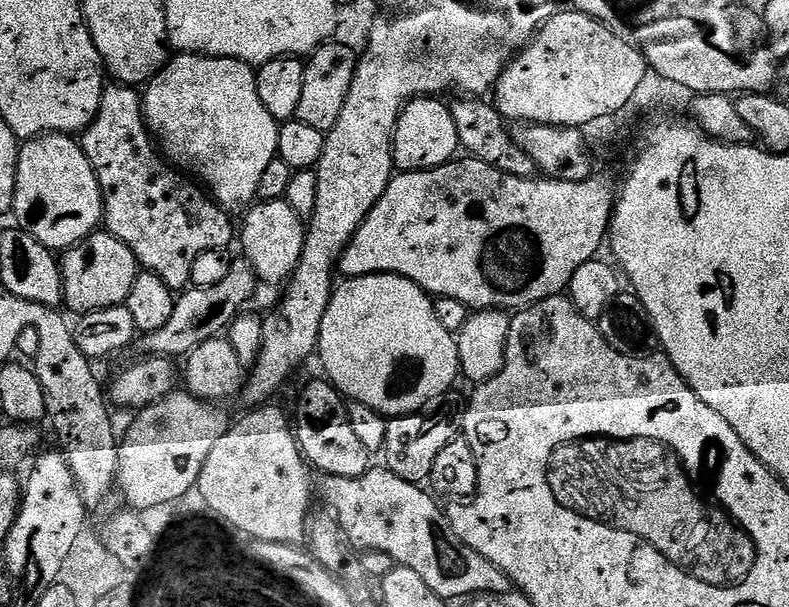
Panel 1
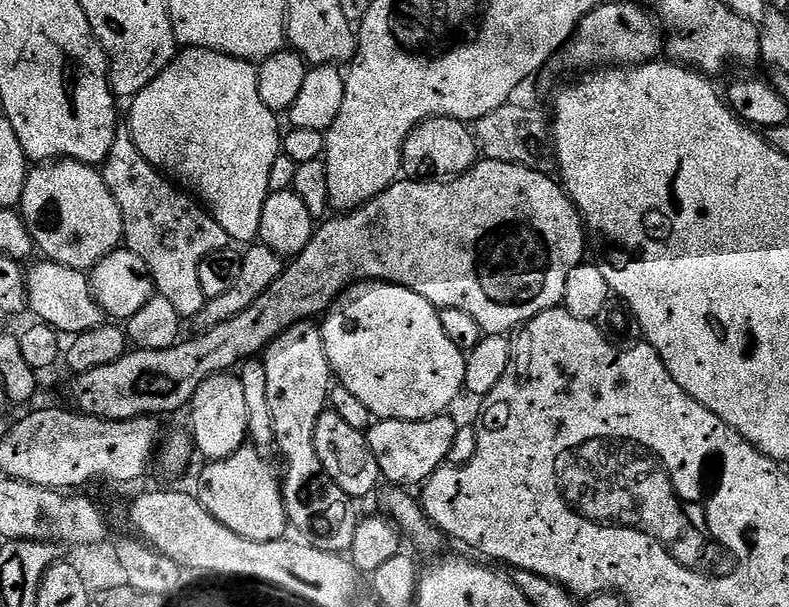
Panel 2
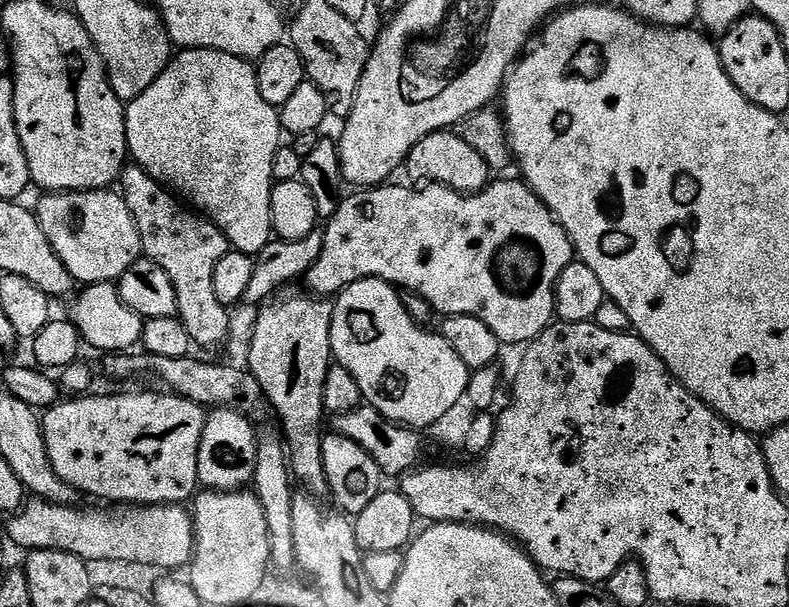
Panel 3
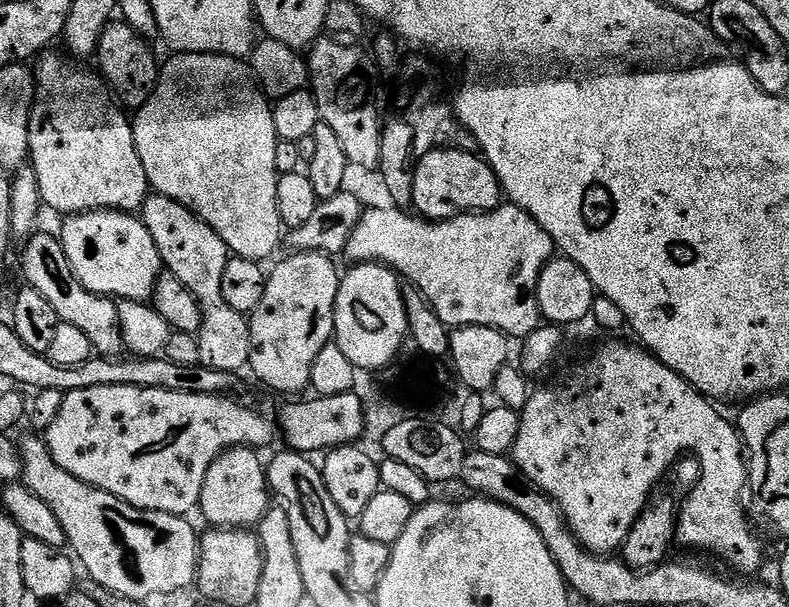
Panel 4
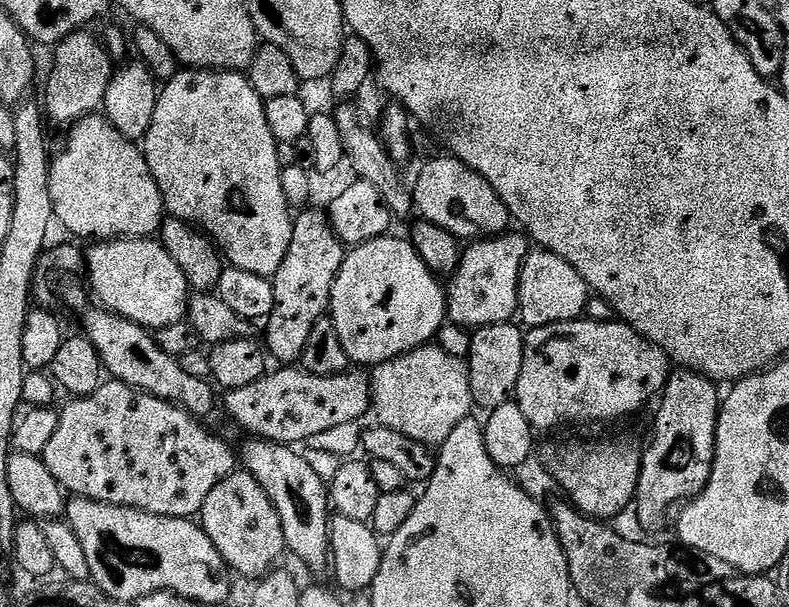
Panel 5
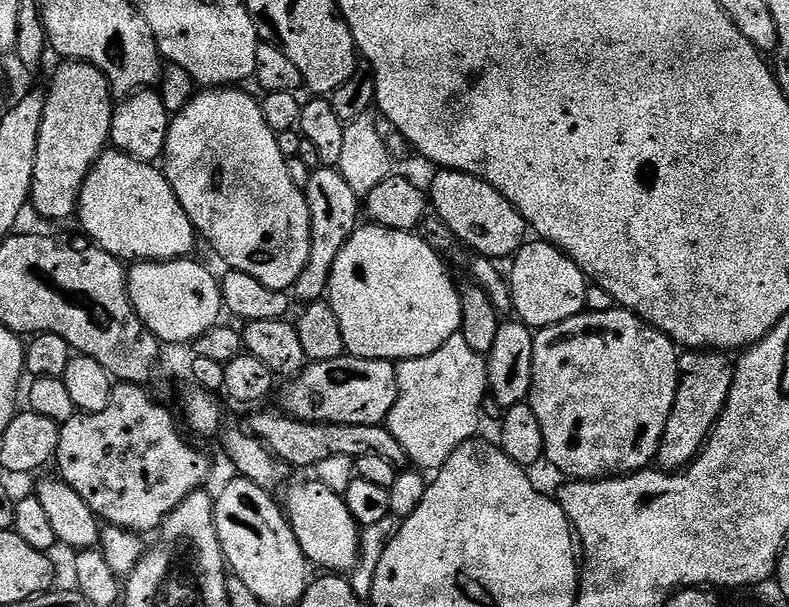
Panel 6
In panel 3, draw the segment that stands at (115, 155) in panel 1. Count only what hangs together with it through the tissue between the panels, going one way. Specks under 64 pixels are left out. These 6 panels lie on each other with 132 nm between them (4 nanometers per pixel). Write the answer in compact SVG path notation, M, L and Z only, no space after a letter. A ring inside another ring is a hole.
M134 162L129 163L120 173L118 191L124 197L126 206L138 226L143 255L158 266L162 266L170 282L174 282L176 316L186 326L186 334L190 334L193 345L197 349L218 347L227 338L228 331L232 328L232 320L228 317L229 309L222 302L218 302L214 291L214 266L218 266L218 262L222 262L224 255L230 251L230 245L222 230L218 230L218 226L201 213L181 203L169 189L154 178L150 178L150 174L142 171Z

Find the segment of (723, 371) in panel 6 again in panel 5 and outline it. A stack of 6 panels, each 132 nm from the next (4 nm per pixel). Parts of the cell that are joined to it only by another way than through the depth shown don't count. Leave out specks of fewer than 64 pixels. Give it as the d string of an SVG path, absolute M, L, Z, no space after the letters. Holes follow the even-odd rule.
M682 367L669 371L668 381L658 400L660 409L652 424L652 441L642 452L634 501L637 518L648 528L658 527L672 507L675 509L694 499L710 482L722 403L722 392L716 388L719 388L717 381L708 379L701 372Z

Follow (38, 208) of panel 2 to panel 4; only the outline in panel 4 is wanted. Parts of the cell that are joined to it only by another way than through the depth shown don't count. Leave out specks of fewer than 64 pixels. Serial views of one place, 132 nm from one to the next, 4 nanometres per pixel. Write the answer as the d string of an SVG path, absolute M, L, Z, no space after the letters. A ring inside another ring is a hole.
M78 212L67 217L68 220L58 231L60 244L66 250L70 270L96 296L110 296L117 301L143 300L151 301L156 283L162 271L158 246L150 238L150 230L140 221L139 215L131 212Z

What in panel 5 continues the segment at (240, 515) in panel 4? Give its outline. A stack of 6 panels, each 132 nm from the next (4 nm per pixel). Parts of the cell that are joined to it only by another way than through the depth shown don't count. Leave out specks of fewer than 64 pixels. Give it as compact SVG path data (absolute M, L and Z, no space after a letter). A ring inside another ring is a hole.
M237 470L220 480L218 486L210 490L210 498L206 498L198 520L233 573L263 578L276 564L275 560L285 555L282 522L276 507L249 472Z

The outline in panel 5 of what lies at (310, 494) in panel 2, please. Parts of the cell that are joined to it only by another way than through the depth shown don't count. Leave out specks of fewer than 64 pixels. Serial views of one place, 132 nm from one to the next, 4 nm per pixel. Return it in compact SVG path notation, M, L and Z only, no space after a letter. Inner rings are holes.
M309 206L295 213L292 221L292 237L290 238L290 250L278 266L276 275L271 277L274 286L274 310L268 315L266 327L268 327L267 351L276 362L296 362L306 346L306 338L310 338L310 330L314 330L314 322L318 322L329 311L332 303L332 287L338 278L338 270L342 266L346 255L346 245L336 235L331 219L327 211Z

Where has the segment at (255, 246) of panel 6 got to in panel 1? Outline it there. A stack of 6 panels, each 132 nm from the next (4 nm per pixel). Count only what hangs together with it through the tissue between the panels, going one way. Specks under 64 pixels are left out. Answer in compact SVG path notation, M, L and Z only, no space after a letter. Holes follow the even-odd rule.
M176 54L169 59L168 63L164 65L164 69L162 69L153 80L148 81L146 87L143 89L142 99L144 102L144 121L147 122L148 130L152 133L159 151L169 164L195 177L206 189L208 195L229 214L236 214L236 211L239 213L241 210L247 210L251 208L253 204L257 203L258 181L261 180L262 173L266 170L266 166L270 166L270 162L277 159L278 156L280 124L272 117L270 110L266 110L266 106L262 106L262 98L258 98L256 68L253 67L253 65L242 62L241 60L235 60L234 58Z

